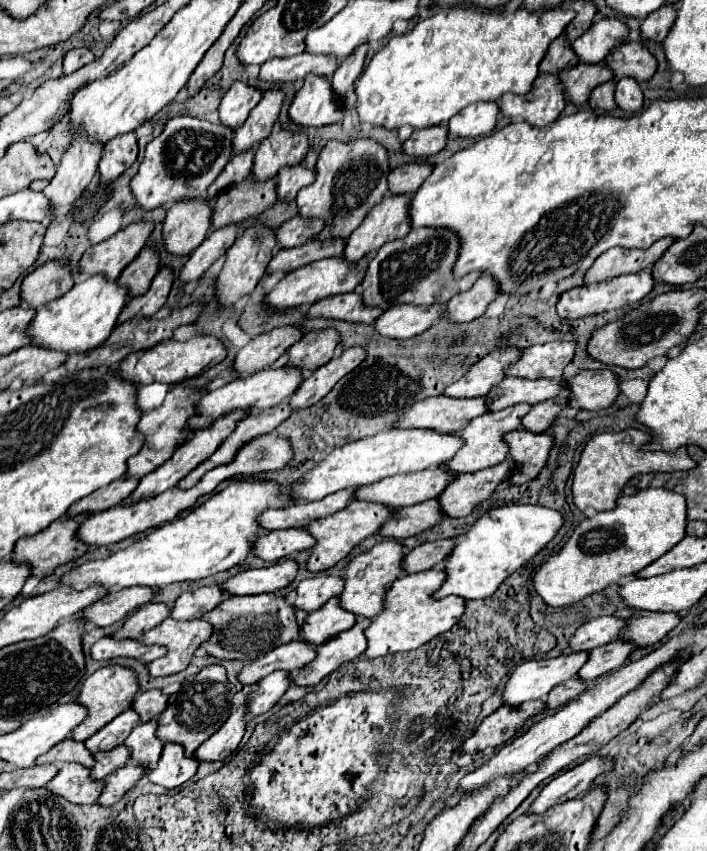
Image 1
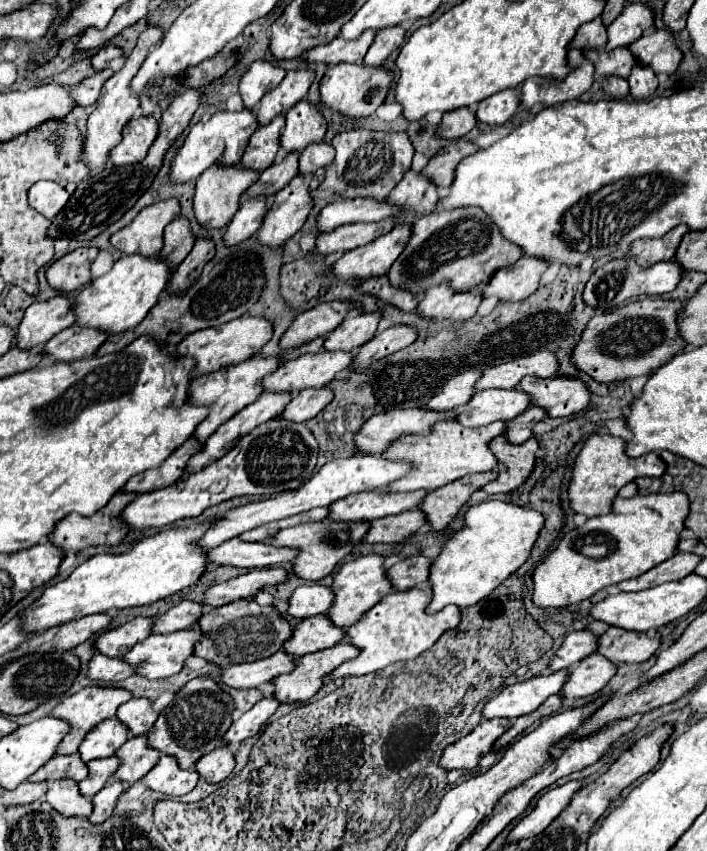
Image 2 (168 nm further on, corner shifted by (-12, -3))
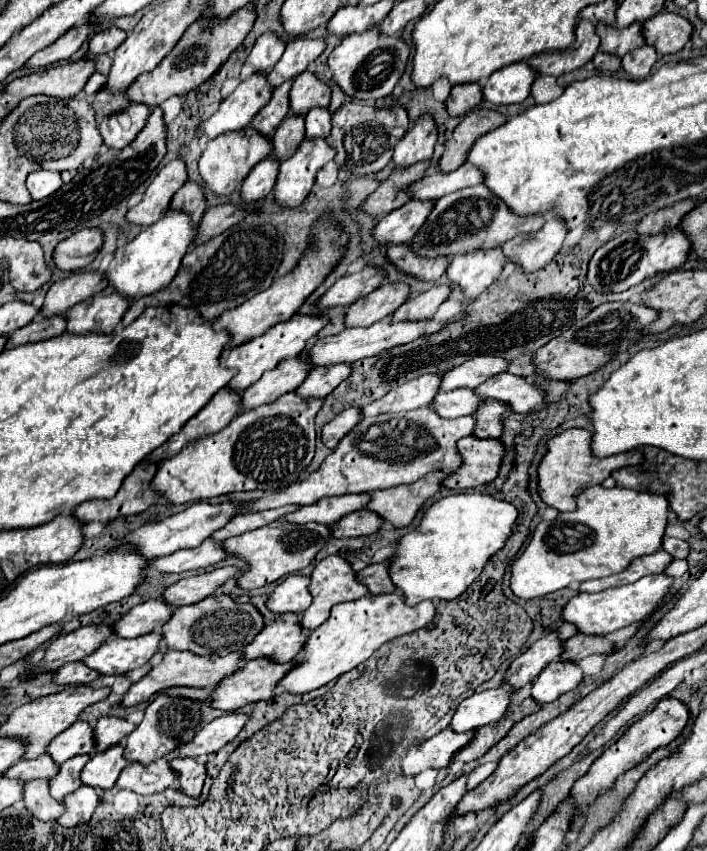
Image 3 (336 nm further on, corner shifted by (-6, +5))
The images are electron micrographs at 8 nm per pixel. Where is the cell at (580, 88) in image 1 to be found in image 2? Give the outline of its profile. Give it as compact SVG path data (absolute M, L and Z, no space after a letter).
M616 48L612 52L584 52L584 56L594 64L596 76L620 76L628 78L636 60L628 48Z

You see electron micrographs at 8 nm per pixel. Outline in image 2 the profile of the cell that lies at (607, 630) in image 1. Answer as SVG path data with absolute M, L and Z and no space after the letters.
M584 628L580 632L572 632L568 634L568 638L564 640L562 648L556 652L556 656L550 662L552 670L562 670L562 668L570 668L572 664L584 660L584 656L590 656L596 652L600 642L600 636L594 634L592 630Z

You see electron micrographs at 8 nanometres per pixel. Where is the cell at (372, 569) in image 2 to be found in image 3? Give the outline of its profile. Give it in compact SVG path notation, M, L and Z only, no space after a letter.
M328 556L324 560L320 560L314 568L314 572L310 574L310 584L308 584L308 592L312 594L312 604L308 606L308 610L304 610L302 614L298 614L298 624L312 632L314 628L318 628L320 624L326 622L326 618L330 616L330 608L334 604L340 604L340 602L350 602L350 600L358 600L362 596L366 596L366 588L362 584L358 584L350 564L340 558L340 556Z

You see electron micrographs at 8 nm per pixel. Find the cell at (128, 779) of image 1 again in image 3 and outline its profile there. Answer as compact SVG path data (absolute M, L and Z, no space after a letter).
M80 786L76 792L68 794L64 800L64 814L56 820L58 824L66 826L66 828L72 828L72 826L78 826L82 822L88 822L90 816L94 814L96 806L98 806L98 794L96 794L96 788L86 788L86 786Z

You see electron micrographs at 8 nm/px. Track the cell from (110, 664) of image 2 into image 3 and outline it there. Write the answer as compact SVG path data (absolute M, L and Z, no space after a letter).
M70 662L70 664L64 664L52 678L54 684L62 684L62 686L68 686L68 684L74 684L74 686L80 686L80 684L88 684L92 680L96 680L100 674L96 674L94 670L86 668L82 662Z

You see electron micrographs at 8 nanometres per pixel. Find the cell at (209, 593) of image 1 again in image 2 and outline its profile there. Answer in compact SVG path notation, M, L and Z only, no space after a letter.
M182 600L174 608L170 608L164 616L158 616L154 622L152 632L176 632L176 630L186 630L194 626L196 620L204 614L206 606L194 600Z

